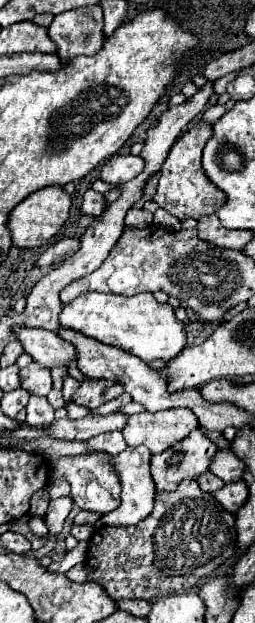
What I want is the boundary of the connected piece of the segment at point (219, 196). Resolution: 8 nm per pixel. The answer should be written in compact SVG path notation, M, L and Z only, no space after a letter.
M196 123L184 137L180 137L172 145L172 149L162 165L162 175L160 175L160 183L158 183L154 201L178 219L186 219L186 217L200 219L204 215L212 215L214 211L218 211L224 205L226 195L216 185L210 183L210 179L206 177L206 173L200 165L202 149L210 137L212 137L212 127L204 125L204 123Z

